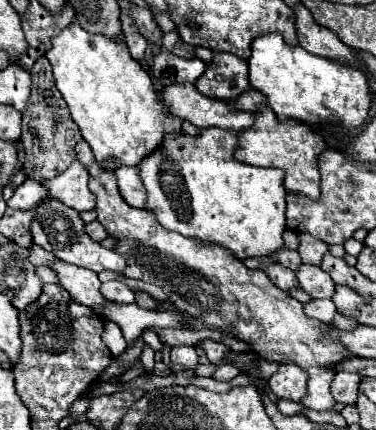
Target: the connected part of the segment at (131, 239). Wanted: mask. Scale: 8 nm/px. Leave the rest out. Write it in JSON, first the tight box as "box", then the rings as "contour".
{"box":[76,140,354,412],"contour":[[[84,140],[78,142],[76,152],[78,160],[90,168],[90,190],[96,194],[98,222],[104,224],[110,236],[118,238],[116,248],[126,252],[130,260],[126,276],[160,286],[178,310],[198,316],[206,320],[206,324],[222,330],[232,330],[236,338],[248,342],[262,358],[270,362],[286,358],[302,364],[309,379],[307,395],[299,403],[306,408],[334,412],[336,400],[330,392],[330,384],[336,370],[332,366],[354,358],[354,354],[340,340],[330,336],[330,324],[306,316],[302,302],[278,290],[264,272],[246,268],[226,248],[170,232],[152,212],[128,206],[118,192],[114,174],[94,162],[94,154]]]}

